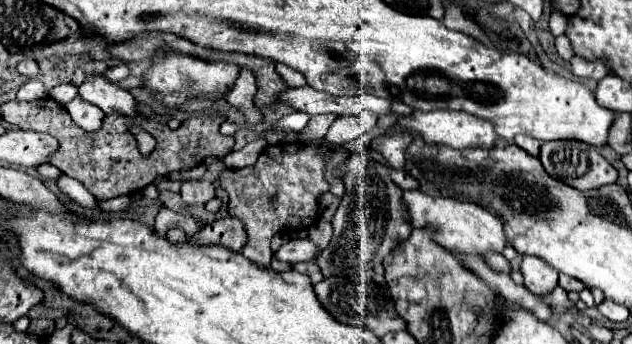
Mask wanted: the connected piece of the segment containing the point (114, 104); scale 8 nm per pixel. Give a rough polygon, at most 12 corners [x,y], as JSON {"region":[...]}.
{"region":[[103,74],[77,90],[105,114],[137,114],[135,98]]}

